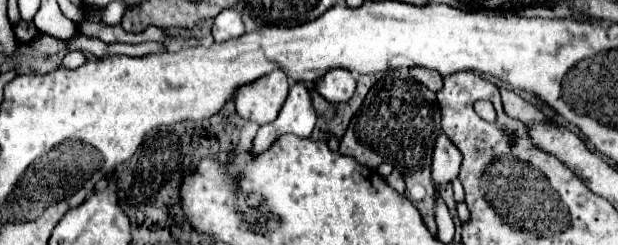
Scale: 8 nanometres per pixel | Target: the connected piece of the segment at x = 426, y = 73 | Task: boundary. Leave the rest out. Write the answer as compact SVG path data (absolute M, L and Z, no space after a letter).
M414 66L414 68L410 68L410 76L416 78L418 82L422 82L424 86L428 86L432 92L438 92L442 88L442 76L430 68Z

